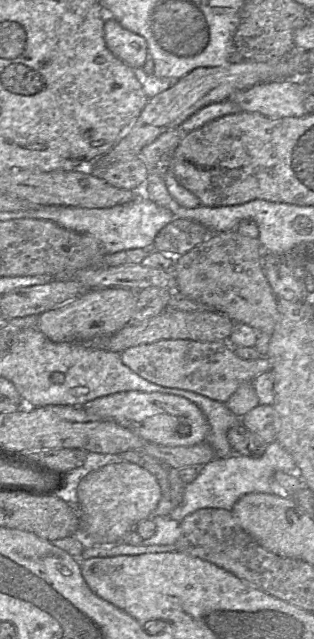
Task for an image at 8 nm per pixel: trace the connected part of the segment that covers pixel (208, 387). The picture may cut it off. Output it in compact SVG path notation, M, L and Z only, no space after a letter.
M183 339L159 340L130 347L121 353L123 363L140 377L154 384L192 391L212 400L226 403L243 382L271 371L268 357L244 360L235 353L228 341L200 342Z

